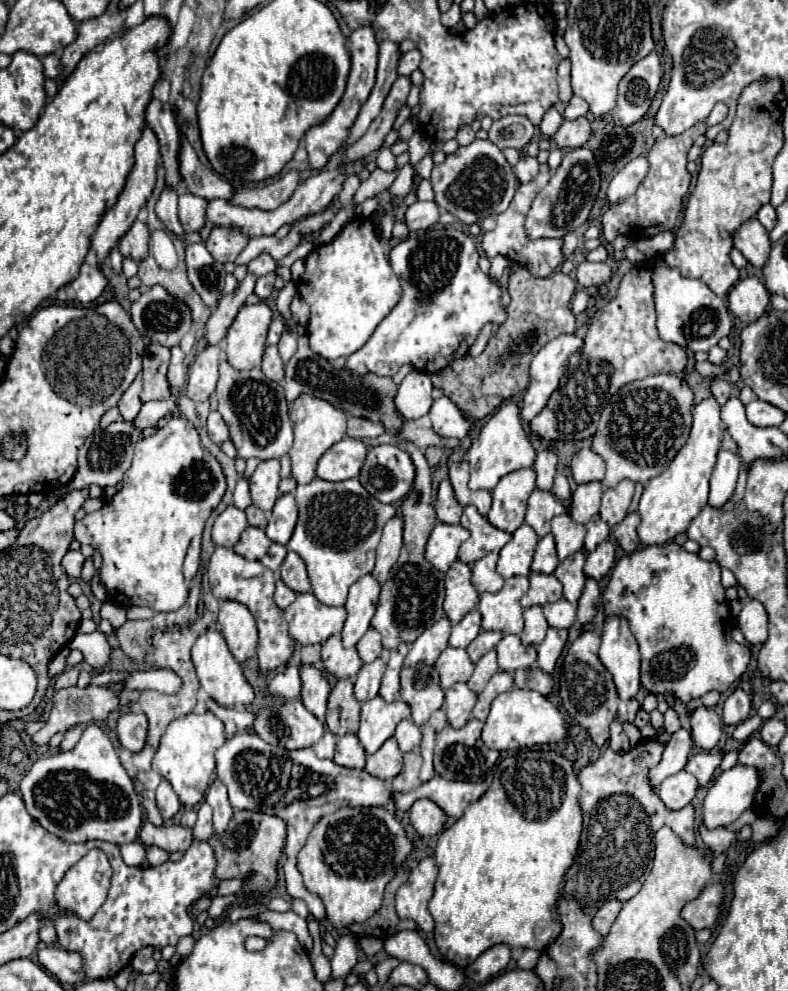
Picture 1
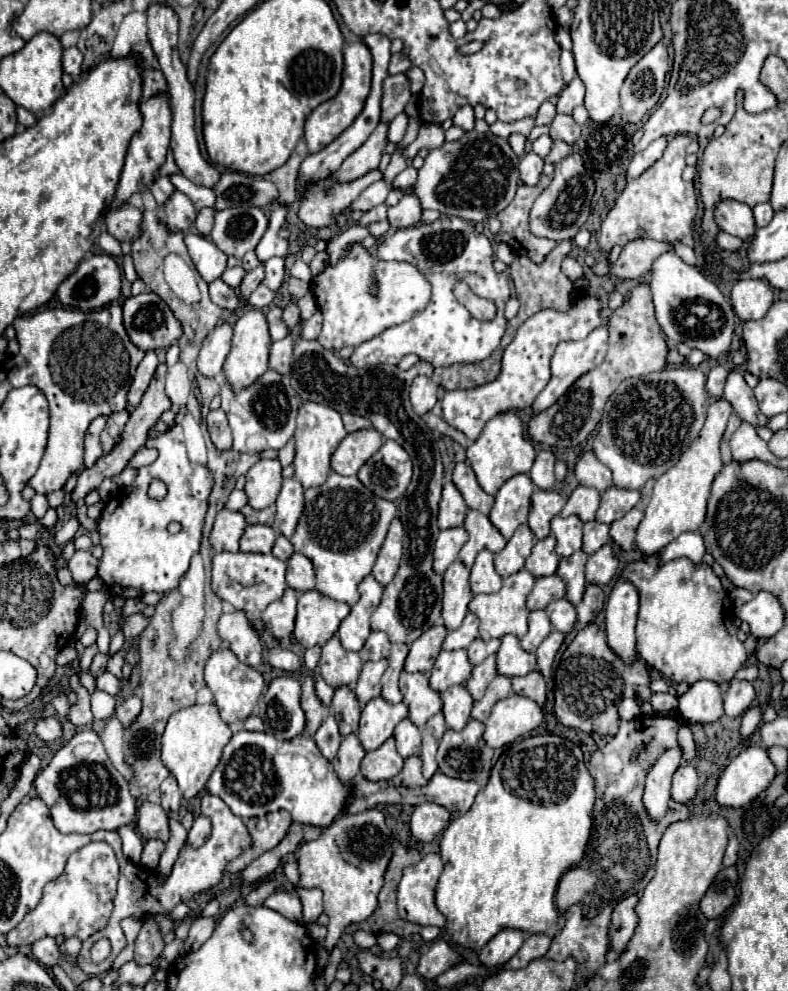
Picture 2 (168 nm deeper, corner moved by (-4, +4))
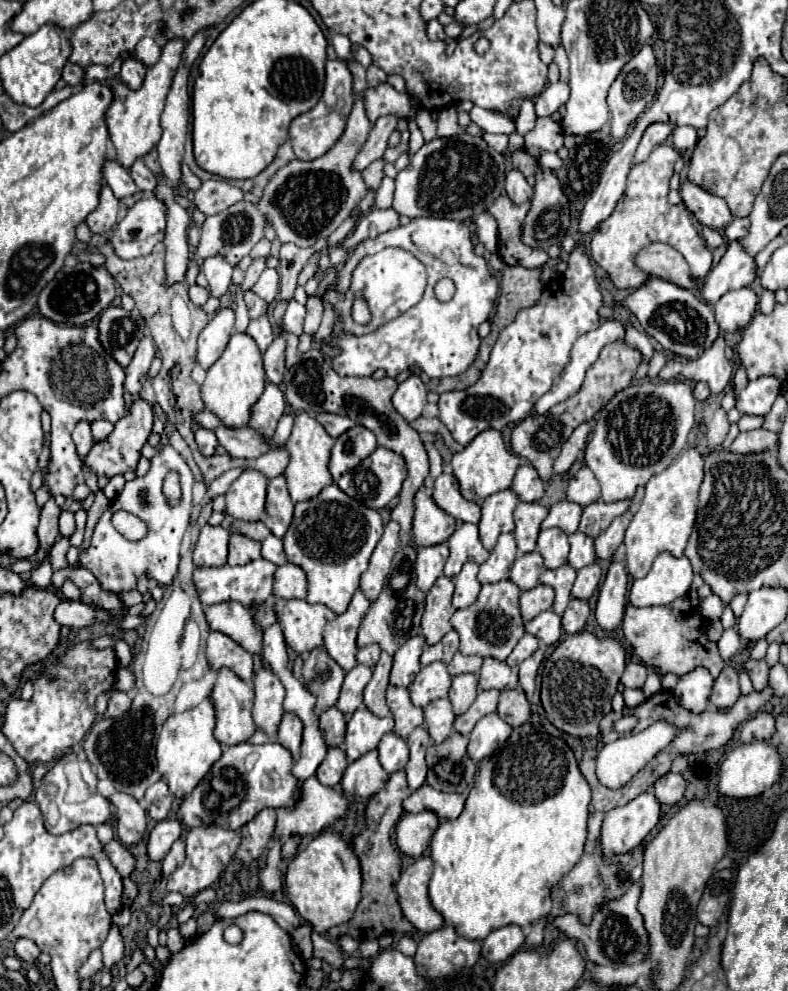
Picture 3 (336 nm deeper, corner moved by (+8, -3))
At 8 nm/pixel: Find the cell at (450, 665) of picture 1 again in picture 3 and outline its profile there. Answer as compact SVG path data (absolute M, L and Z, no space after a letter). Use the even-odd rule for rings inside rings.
M433 662L429 666L423 666L421 672L415 676L415 680L409 686L411 702L419 708L425 708L431 700L447 698L451 688L451 674L447 672L445 662Z

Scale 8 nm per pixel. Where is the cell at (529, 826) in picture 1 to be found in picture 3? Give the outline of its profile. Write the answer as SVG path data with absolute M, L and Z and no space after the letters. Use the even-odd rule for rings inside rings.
M529 734L519 738L517 742L509 742L505 748L501 748L499 752L495 752L493 756L489 756L487 760L483 760L479 764L479 776L475 778L475 784L467 796L465 808L461 812L459 818L455 820L445 820L439 824L439 828L433 834L431 840L431 858L435 864L435 872L431 876L429 882L429 898L431 898L431 906L443 916L445 926L455 928L455 932L467 940L483 940L489 932L515 924L515 926L527 926L527 924L535 924L539 920L543 920L549 910L551 910L551 888L579 862L579 858L583 856L583 846L585 846L585 838L587 838L587 814L589 814L589 802L591 802L591 788L587 784L587 780L583 778L583 774L577 768L573 750L559 738L549 736L549 734Z

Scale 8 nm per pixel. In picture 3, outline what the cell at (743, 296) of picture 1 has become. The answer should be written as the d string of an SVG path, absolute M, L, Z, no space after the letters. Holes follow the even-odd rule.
M751 288L731 290L719 298L719 302L713 306L715 318L725 332L737 332L743 330L753 314L757 312L757 294Z

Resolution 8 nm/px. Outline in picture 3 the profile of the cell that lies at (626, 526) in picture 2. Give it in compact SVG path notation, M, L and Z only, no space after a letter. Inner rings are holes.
M623 514L623 516L617 516L611 526L607 530L603 530L597 538L595 538L595 552L597 552L597 558L601 560L607 560L615 554L615 550L623 544L623 534L629 526L631 518L629 514Z

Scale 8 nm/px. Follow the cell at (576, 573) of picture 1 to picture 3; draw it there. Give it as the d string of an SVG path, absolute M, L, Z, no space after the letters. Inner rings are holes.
M565 564L561 568L555 568L555 570L545 570L543 576L539 578L541 584L547 584L555 590L555 602L553 602L553 610L561 616L571 600L571 586L575 582L575 576L577 572Z

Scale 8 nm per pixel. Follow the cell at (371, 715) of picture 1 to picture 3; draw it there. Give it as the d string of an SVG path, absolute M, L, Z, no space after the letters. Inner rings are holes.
M365 706L357 708L347 722L347 734L345 734L345 754L349 762L355 762L369 750L377 748L383 734L393 730L393 716L379 718L373 712L369 712Z

